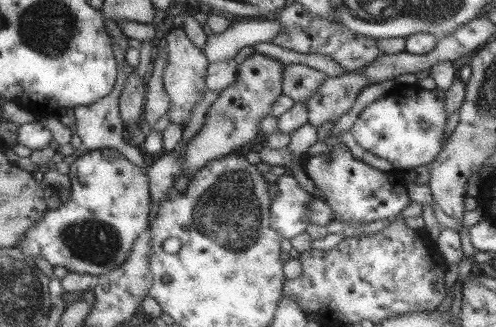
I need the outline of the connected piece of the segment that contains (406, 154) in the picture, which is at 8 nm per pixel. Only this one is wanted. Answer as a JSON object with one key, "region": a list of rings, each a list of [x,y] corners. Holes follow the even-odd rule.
{"region":[[[407,86],[407,90],[403,90],[399,94],[386,94],[370,103],[357,116],[355,124],[351,126],[351,134],[353,134],[353,138],[359,146],[362,146],[365,150],[371,152],[371,154],[391,162],[396,172],[415,168],[415,166],[423,166],[423,164],[430,165],[435,160],[435,157],[440,154],[443,146],[441,144],[443,129],[447,125],[449,117],[445,113],[445,97],[446,92],[440,88],[435,87],[428,90],[420,86]],[[424,123],[427,125],[425,129],[421,127]]]}

